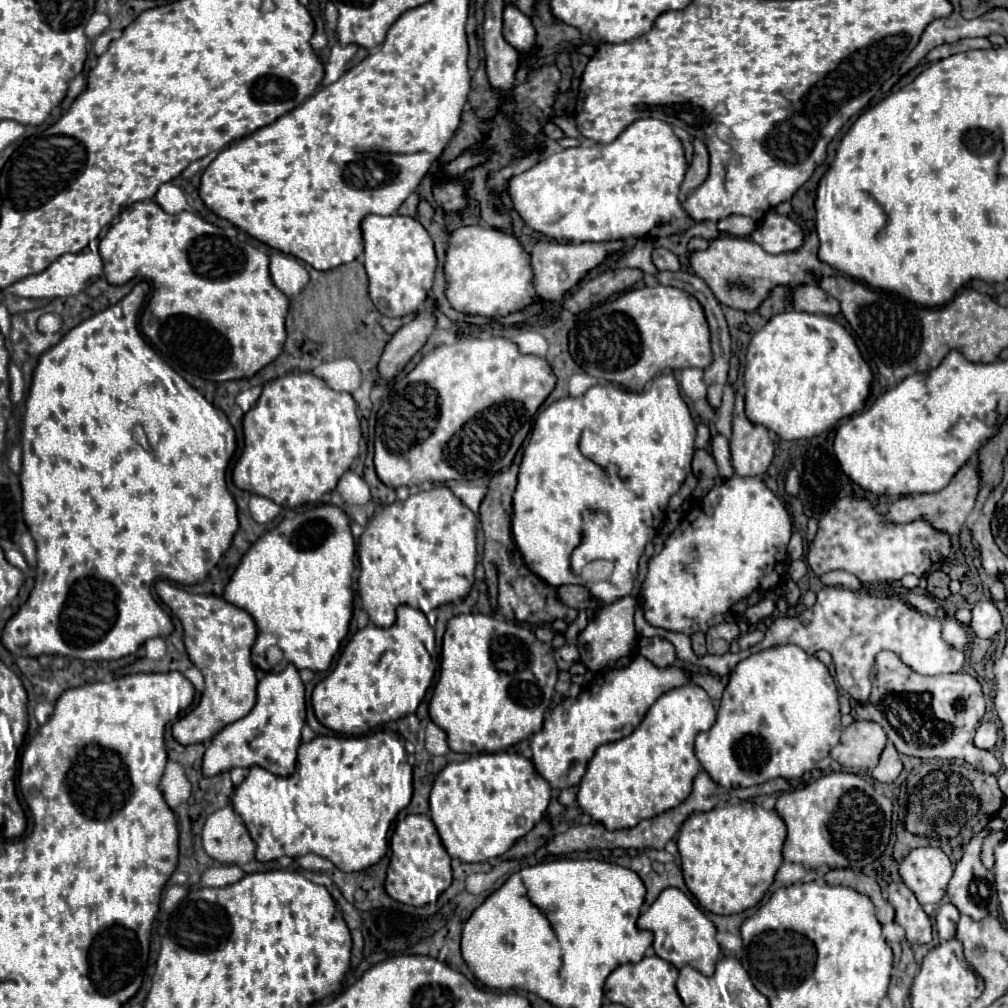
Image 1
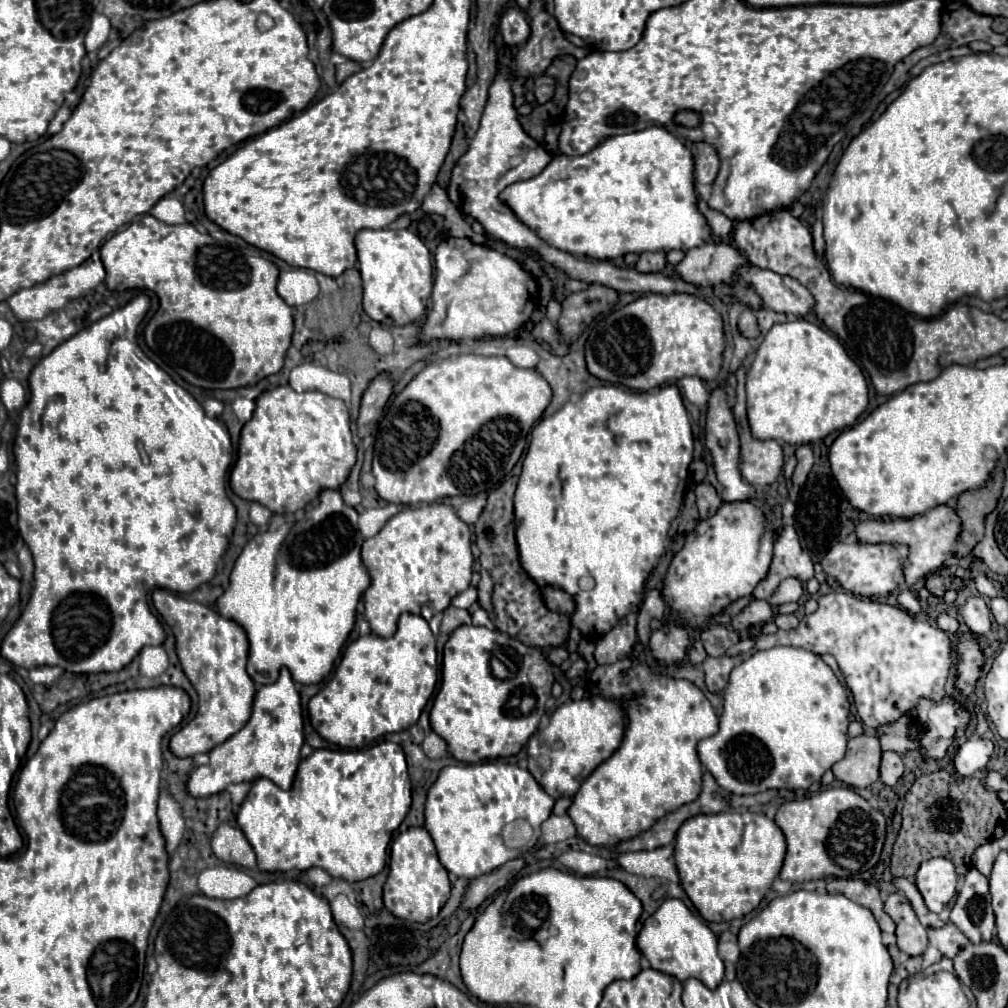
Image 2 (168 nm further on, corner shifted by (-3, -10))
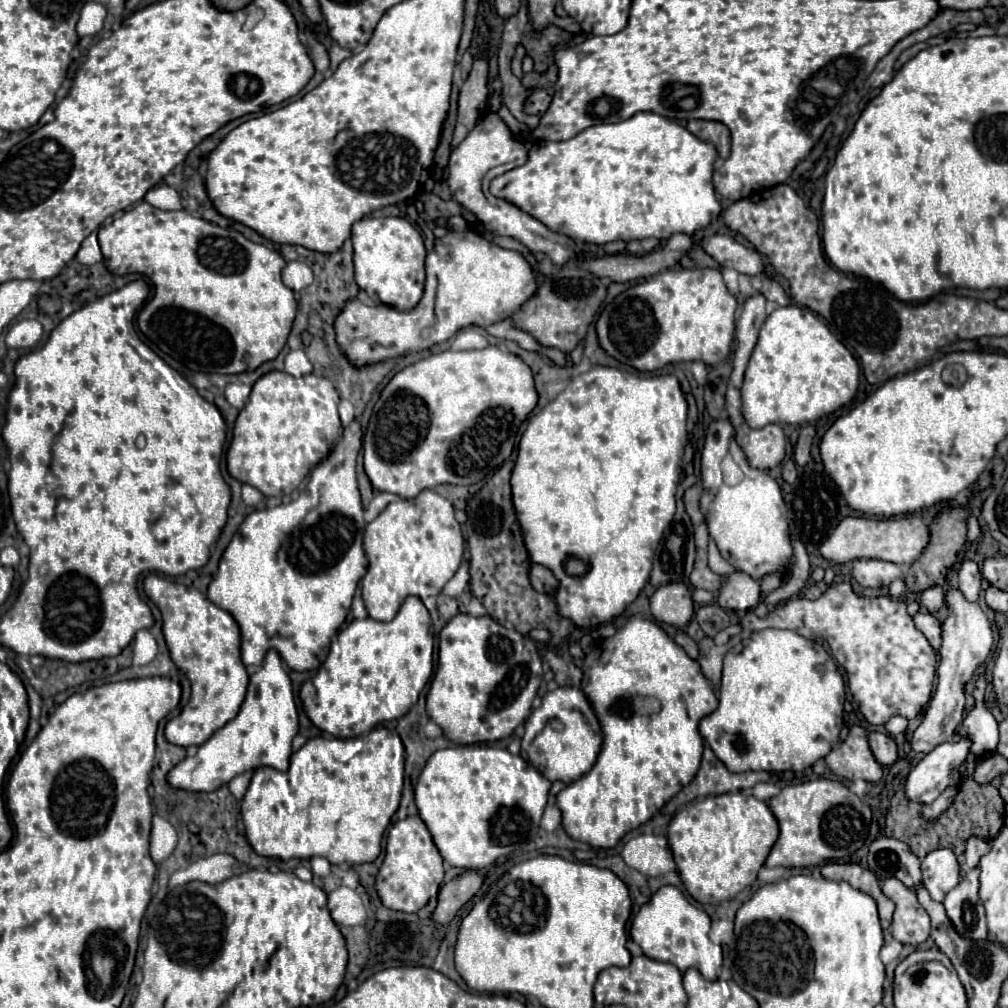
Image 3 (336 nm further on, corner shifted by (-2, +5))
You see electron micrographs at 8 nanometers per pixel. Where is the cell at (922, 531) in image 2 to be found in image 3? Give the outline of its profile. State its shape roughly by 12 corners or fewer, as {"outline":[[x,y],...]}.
{"outline":[[919,515],[845,517],[819,547],[833,565],[911,565],[929,541]]}

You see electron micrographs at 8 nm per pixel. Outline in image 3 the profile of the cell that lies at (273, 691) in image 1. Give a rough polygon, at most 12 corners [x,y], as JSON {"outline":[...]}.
{"outline":[[269,649],[237,717],[167,773],[209,793],[259,765],[287,771],[299,723]]}

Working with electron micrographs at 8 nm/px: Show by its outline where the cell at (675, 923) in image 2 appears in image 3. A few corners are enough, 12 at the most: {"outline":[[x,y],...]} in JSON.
{"outline":[[665,885],[639,909],[629,935],[649,959],[722,969],[711,919]]}

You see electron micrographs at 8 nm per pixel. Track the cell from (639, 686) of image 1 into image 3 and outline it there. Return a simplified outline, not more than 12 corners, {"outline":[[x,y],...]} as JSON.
{"outline":[[581,689],[525,721],[521,757],[549,781],[583,777],[603,733]]}

